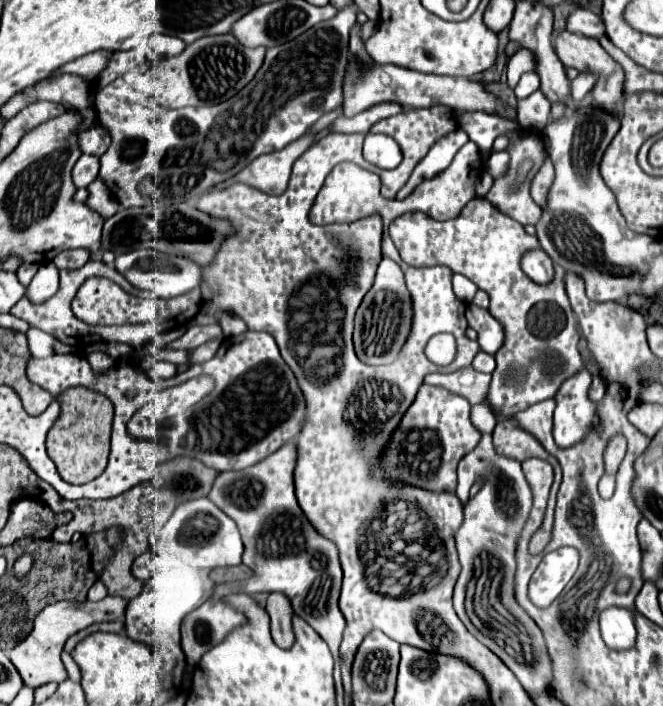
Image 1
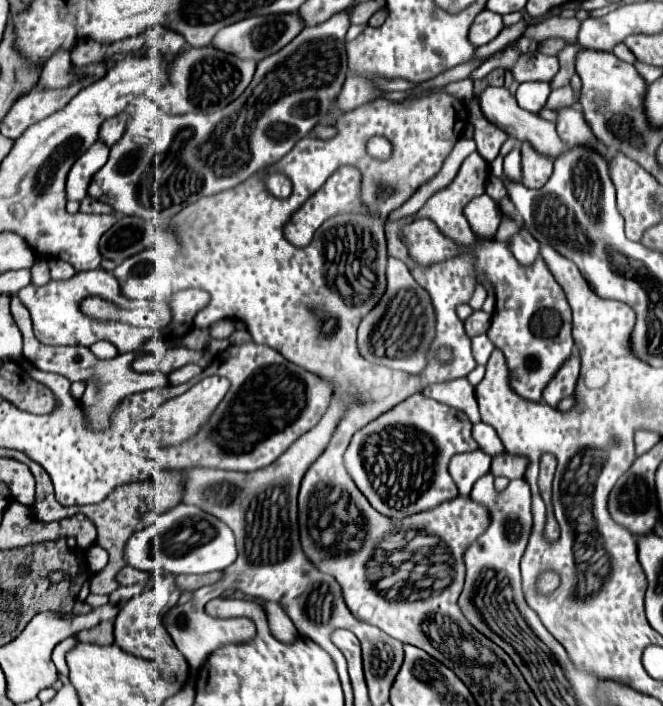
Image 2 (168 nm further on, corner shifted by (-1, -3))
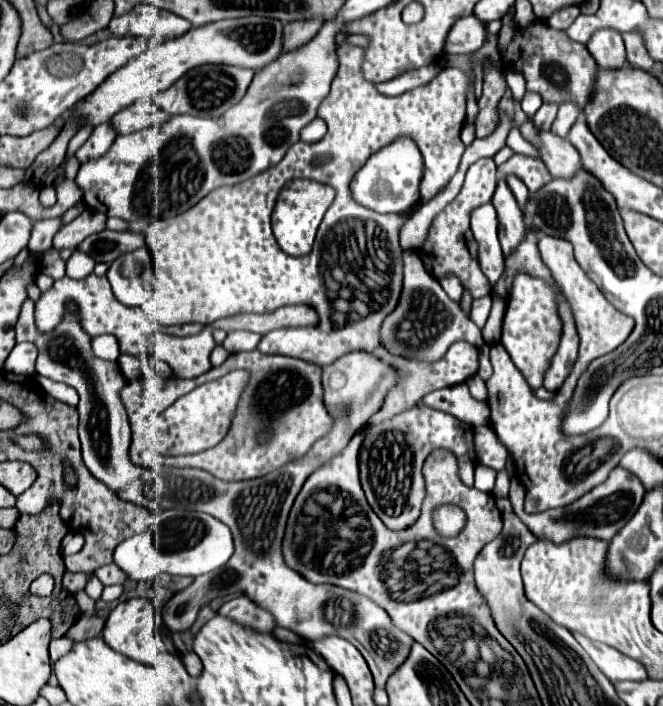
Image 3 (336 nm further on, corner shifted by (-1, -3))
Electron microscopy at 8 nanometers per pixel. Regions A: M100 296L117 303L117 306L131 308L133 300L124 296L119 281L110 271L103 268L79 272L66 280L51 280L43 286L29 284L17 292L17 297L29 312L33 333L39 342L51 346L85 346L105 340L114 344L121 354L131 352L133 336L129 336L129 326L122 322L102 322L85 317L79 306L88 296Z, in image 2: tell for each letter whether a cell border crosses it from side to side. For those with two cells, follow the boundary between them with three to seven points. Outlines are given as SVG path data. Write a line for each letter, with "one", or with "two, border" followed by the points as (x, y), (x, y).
A: one

